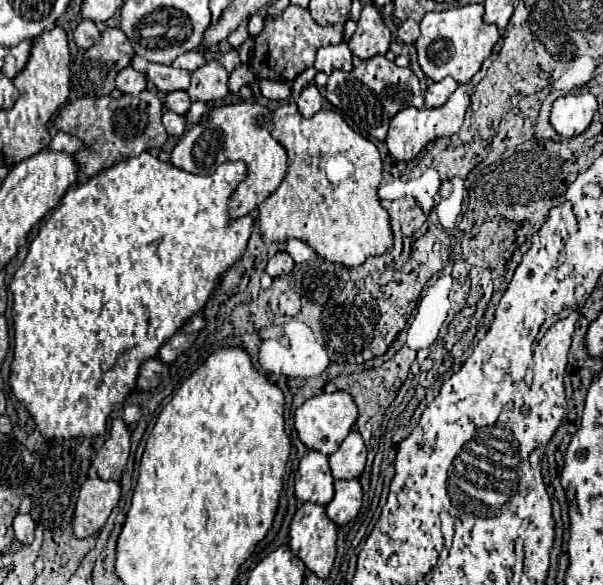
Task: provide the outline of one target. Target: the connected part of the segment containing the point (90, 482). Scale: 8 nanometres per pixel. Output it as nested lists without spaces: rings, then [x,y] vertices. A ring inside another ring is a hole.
[[[98,476],[88,478],[78,494],[72,530],[76,538],[96,536],[106,524],[112,508],[120,500],[120,484],[114,480],[102,480]]]

